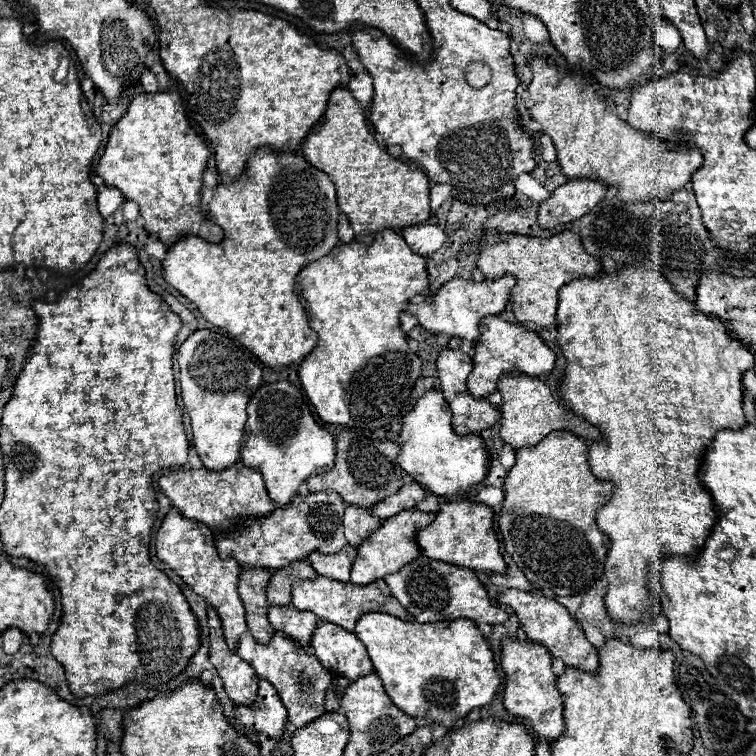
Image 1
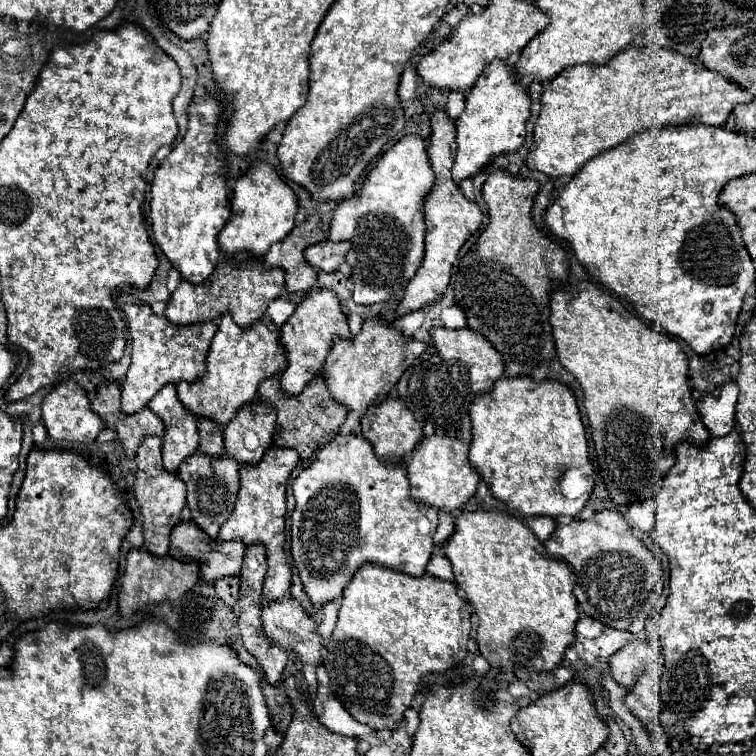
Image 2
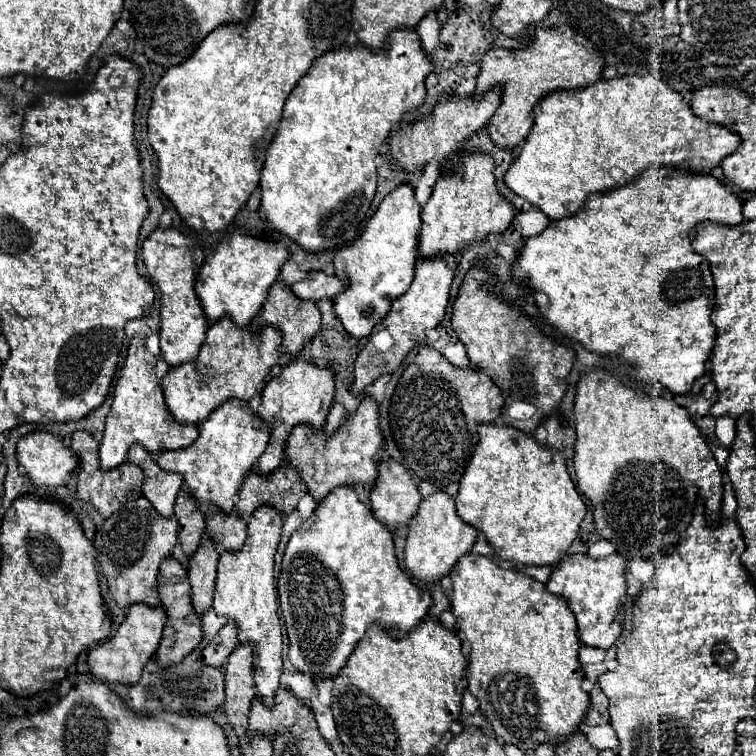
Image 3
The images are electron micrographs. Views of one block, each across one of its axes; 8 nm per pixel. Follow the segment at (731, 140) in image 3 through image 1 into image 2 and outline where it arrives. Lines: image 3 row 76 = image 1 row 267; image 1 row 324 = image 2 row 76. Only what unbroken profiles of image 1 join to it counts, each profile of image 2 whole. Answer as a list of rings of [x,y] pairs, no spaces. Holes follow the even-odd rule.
[[[628,46],[610,58],[604,66],[576,64],[562,70],[552,78],[542,92],[542,112],[534,124],[534,148],[526,164],[552,178],[568,176],[578,172],[590,158],[604,150],[610,150],[624,142],[630,134],[658,128],[658,126],[680,126],[684,122],[702,122],[708,126],[722,126],[730,116],[732,108],[742,102],[750,102],[752,94],[742,90],[722,74],[704,68],[698,62],[682,56],[676,50],[652,48],[652,46]]]

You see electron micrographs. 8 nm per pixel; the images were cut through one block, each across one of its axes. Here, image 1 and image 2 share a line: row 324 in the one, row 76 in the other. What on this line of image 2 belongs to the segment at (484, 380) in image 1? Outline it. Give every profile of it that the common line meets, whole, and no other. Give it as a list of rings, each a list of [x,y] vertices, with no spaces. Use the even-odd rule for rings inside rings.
[[[492,62],[484,68],[484,74],[476,80],[476,86],[466,94],[466,108],[456,118],[456,158],[452,168],[452,178],[456,182],[470,178],[484,170],[490,158],[516,152],[526,138],[526,122],[530,118],[530,94],[528,88],[520,84],[520,76],[506,62]]]

